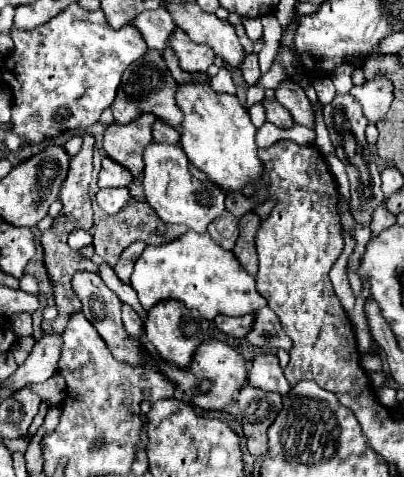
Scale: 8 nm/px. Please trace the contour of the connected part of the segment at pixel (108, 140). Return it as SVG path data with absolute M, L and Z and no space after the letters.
M141 115L129 125L109 125L105 131L103 147L111 159L139 177L143 173L143 151L153 141L151 127L155 115Z

